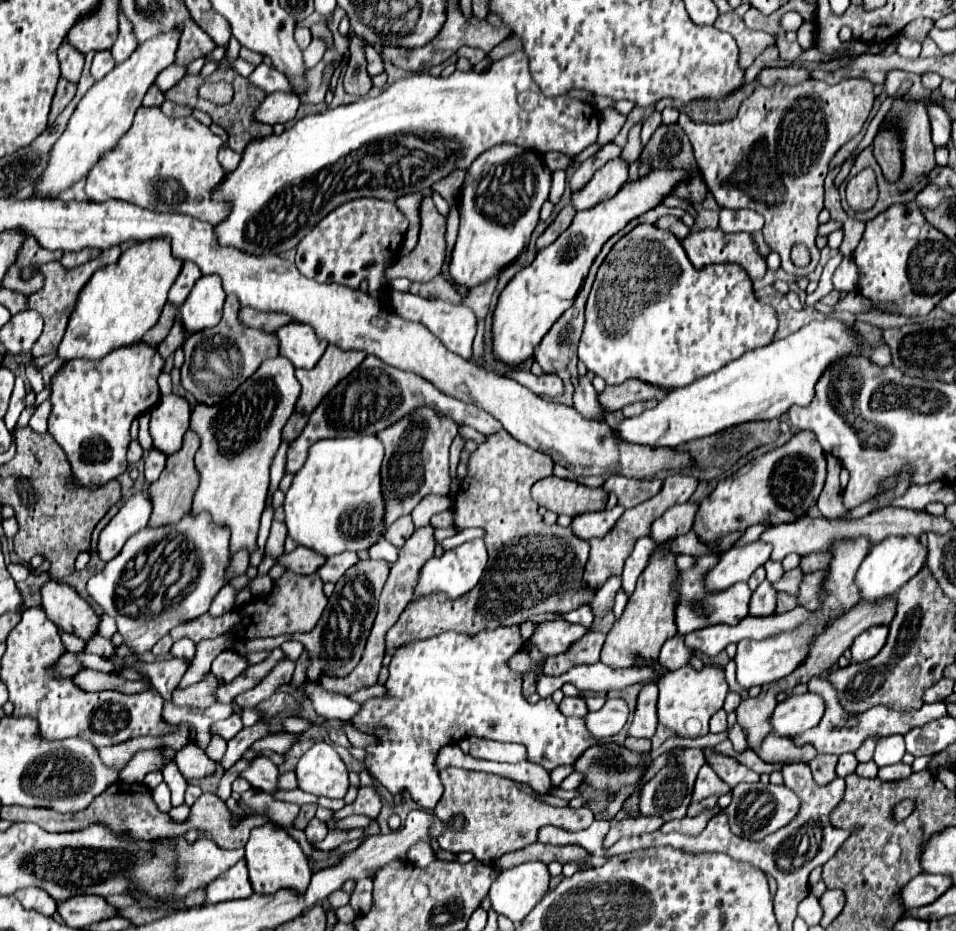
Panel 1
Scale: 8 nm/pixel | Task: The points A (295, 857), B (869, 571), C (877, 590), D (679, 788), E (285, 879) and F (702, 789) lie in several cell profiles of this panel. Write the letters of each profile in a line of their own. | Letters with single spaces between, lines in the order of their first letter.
A E
B C
D
F

